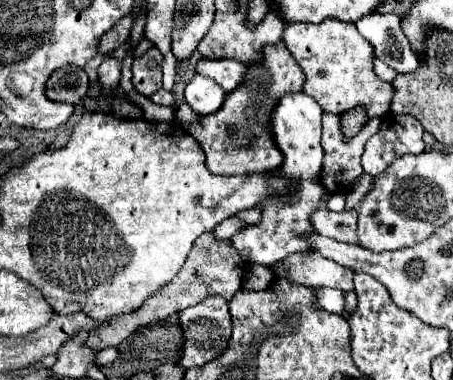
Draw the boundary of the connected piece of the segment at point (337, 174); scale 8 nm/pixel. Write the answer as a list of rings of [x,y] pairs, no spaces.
[[[324,113],[322,115],[322,147],[324,147],[324,165],[322,165],[322,185],[334,193],[334,191],[348,191],[350,185],[360,177],[360,173],[364,171],[360,165],[360,157],[364,153],[364,145],[366,141],[378,131],[380,127],[380,119],[370,119],[366,123],[366,127],[352,139],[352,141],[344,141],[342,131],[340,131],[340,117],[332,115],[332,113]]]

